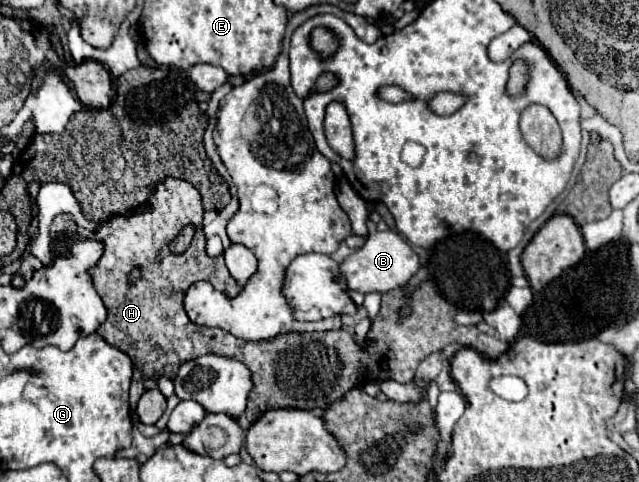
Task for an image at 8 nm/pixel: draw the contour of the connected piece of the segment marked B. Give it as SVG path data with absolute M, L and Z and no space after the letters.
M370 218L366 224L368 228L366 244L362 248L358 248L354 254L350 254L340 264L340 272L346 274L346 278L348 278L348 288L358 290L362 294L368 294L368 292L386 294L390 290L402 288L416 274L416 262L420 262L416 252L410 248L410 244L400 234L396 234L392 230L378 232L376 224Z

